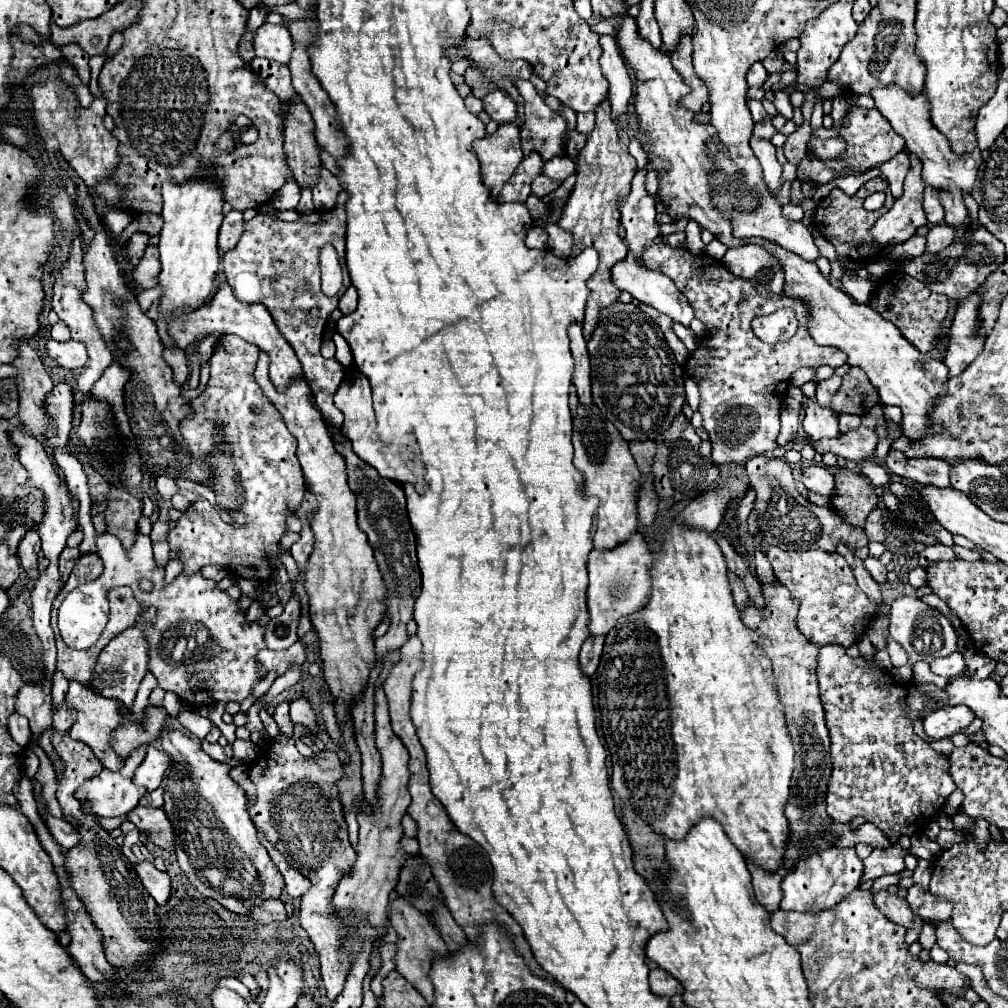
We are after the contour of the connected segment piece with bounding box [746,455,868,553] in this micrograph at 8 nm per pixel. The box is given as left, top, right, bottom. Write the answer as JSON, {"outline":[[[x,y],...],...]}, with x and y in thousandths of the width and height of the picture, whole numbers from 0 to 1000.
{"outline":[[[750,451],[740,457],[740,469],[744,481],[750,483],[748,505],[752,509],[754,531],[762,541],[786,545],[815,545],[819,549],[829,549],[831,541],[839,541],[843,545],[861,541],[857,527],[839,521],[835,515],[829,515],[829,509],[825,505],[812,503],[790,487],[786,465],[778,455],[762,455],[758,451]]]}

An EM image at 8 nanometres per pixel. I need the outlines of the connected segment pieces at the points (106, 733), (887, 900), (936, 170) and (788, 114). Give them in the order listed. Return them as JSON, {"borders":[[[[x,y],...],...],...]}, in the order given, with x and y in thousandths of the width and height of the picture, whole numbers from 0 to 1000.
{"borders":[[[[69,676],[67,688],[65,688],[65,697],[77,705],[77,713],[75,713],[75,717],[73,717],[71,723],[69,723],[69,731],[87,737],[105,763],[109,763],[109,765],[119,765],[121,759],[123,759],[123,753],[121,753],[121,751],[111,743],[111,739],[109,739],[111,725],[117,723],[117,721],[123,717],[121,707],[119,707],[119,701],[121,701],[119,695],[117,695],[117,693],[103,693],[103,691],[99,691],[97,688],[93,688],[91,684],[79,680],[77,676]]],[[[875,882],[875,884],[871,884],[867,888],[867,896],[887,916],[893,916],[897,920],[905,920],[907,906],[905,906],[905,902],[903,902],[903,898],[901,898],[899,892],[891,890],[891,888],[885,888],[879,882]]],[[[881,84],[881,86],[867,86],[863,94],[869,102],[869,108],[883,120],[885,128],[889,128],[889,132],[899,138],[899,150],[913,156],[917,164],[915,176],[923,186],[940,186],[942,182],[948,182],[954,189],[960,189],[960,191],[964,189],[964,182],[968,180],[968,172],[974,162],[972,150],[968,148],[964,152],[948,154],[942,148],[940,138],[933,130],[929,130],[929,126],[925,126],[923,102],[921,102],[919,90],[903,92],[891,84]]],[[[770,90],[768,104],[770,104],[772,112],[776,112],[780,118],[786,118],[786,106],[784,106],[784,98],[782,98],[780,90]]]]}

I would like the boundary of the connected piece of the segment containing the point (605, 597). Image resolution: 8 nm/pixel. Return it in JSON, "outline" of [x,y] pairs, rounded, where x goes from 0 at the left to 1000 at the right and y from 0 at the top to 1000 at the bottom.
{"outline":[[[635,527],[625,531],[619,539],[607,545],[587,545],[583,553],[583,606],[585,606],[585,630],[601,630],[611,614],[635,606],[645,596],[647,580],[645,580],[645,559],[647,549],[643,547],[643,539]]]}

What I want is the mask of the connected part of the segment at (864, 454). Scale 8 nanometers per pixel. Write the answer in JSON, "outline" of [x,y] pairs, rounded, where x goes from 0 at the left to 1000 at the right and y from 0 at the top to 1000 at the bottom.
{"outline":[[[853,424],[849,428],[843,428],[841,432],[825,436],[821,441],[823,441],[821,447],[829,449],[831,453],[853,459],[853,457],[865,453],[865,449],[871,441],[871,432],[867,430],[867,426]]]}

